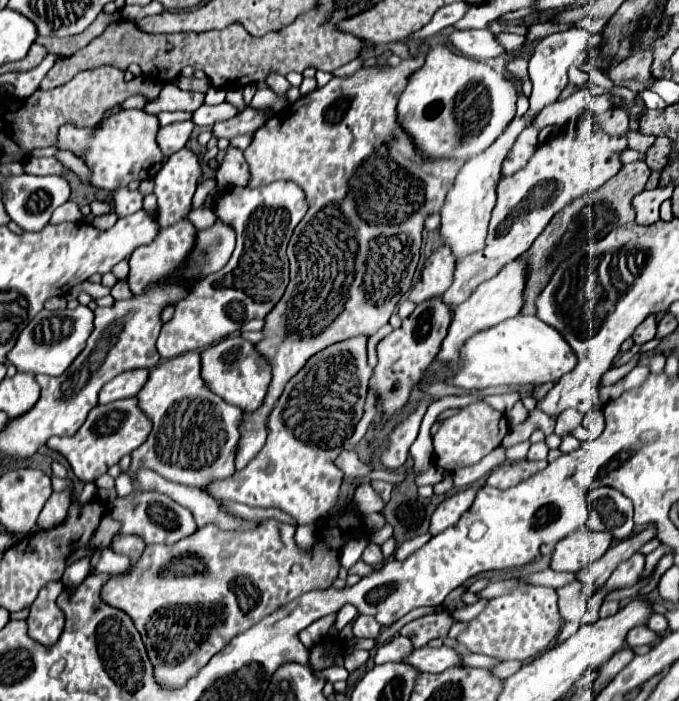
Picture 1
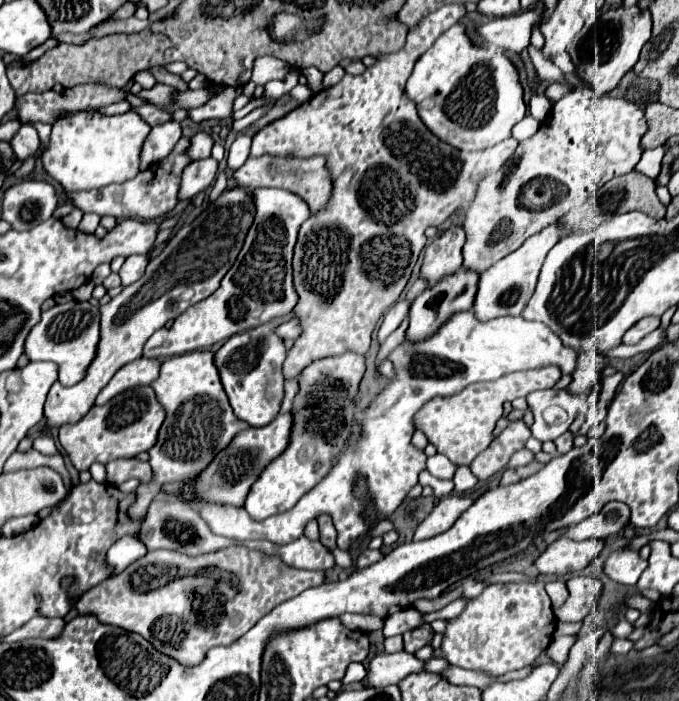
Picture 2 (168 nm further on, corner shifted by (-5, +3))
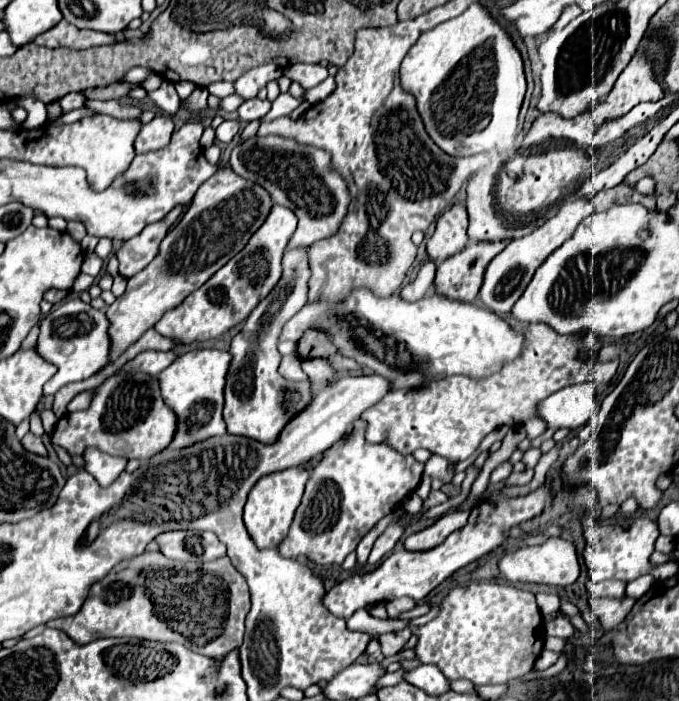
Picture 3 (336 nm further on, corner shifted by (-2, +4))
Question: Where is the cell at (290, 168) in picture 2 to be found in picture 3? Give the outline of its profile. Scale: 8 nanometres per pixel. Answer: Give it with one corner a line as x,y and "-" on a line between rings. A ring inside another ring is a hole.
252,137
232,149
230,165
240,177
264,187
274,203
296,213
298,229
288,243
290,249
306,247
318,239
334,235
348,211
350,195
346,183
342,183
342,177
334,171
330,155
324,149
300,145
294,139
282,137

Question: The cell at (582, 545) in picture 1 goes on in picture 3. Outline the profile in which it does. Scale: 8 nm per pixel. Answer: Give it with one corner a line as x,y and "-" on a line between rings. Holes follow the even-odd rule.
550,537
542,545
532,545
532,547
522,547
518,551
506,553
500,559
500,571
508,581
522,581
522,583
544,583
552,587
566,587
572,585
578,579
580,565
578,565
578,555
576,547
572,541
566,541
562,537

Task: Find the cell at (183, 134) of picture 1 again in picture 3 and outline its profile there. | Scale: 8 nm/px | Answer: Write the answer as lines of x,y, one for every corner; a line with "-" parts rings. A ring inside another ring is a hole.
156,115
150,123
142,125
134,149
138,155
150,153
150,151
158,151
162,147
166,147
166,143
170,143
170,137
174,133
174,123
170,117
164,115

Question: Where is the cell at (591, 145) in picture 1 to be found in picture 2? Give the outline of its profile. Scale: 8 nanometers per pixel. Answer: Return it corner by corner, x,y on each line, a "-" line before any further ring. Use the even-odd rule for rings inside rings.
575,88
557,100
539,130
517,146
511,160
479,182
463,220
467,232
463,266
485,272
575,204
583,204
603,184
631,172
643,154
641,138
647,128
643,106
623,98
597,96
591,88

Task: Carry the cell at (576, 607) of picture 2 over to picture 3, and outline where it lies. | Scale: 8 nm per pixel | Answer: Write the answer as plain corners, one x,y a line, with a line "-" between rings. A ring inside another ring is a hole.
558,611
558,615
546,623
546,635
556,635
556,637
572,637
574,635
574,625
570,623
568,615
564,611

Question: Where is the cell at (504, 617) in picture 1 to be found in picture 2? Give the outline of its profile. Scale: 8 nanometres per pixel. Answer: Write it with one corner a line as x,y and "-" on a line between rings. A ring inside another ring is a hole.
543,582
491,584
477,598
469,600
459,616
447,622
441,650
443,650
443,658
453,666
459,666
465,670
477,670
487,676
499,678
505,672
531,666
541,656
541,652
545,652
545,648
549,646
553,632
555,632
555,616
553,616
551,600
545,592

